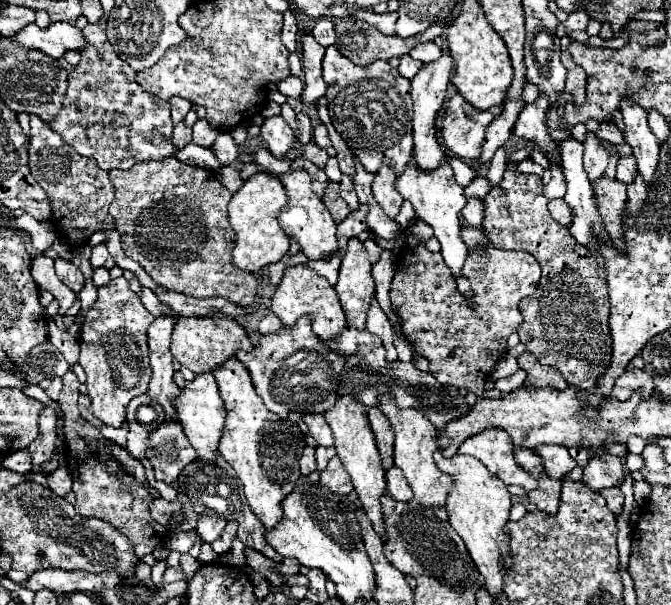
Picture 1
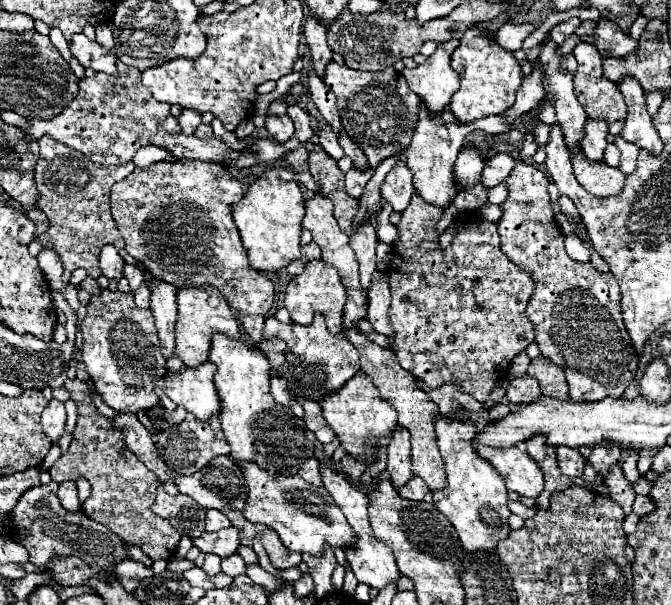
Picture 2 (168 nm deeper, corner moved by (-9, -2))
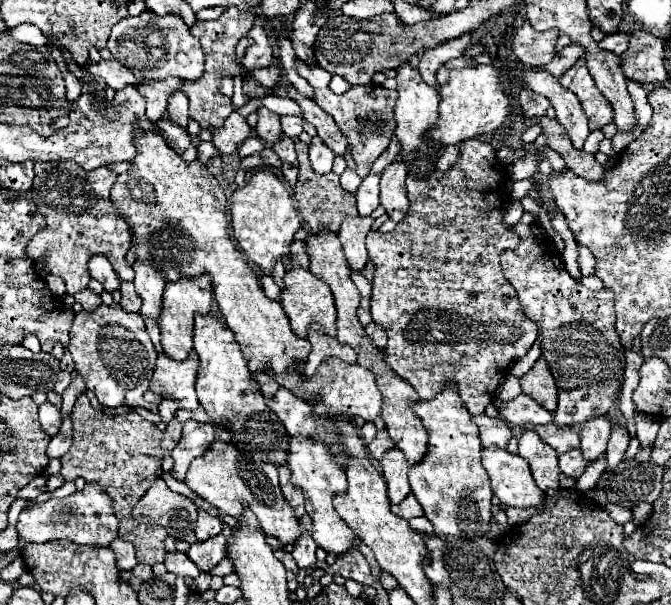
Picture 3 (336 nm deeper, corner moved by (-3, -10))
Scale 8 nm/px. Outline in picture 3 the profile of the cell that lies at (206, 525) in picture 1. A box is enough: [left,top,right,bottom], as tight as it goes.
[196,510,222,540]

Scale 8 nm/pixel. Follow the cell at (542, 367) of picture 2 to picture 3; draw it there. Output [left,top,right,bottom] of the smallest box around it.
[520,358,556,412]

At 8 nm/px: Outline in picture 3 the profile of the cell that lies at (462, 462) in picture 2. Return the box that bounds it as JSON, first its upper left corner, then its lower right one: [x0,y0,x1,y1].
[410,386,492,538]

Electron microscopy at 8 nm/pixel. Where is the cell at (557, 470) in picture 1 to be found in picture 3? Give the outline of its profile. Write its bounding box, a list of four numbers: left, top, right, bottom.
[558,450,588,478]

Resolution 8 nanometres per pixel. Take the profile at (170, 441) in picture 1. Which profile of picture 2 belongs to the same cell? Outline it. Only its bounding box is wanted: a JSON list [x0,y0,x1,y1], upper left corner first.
[156,414,230,474]

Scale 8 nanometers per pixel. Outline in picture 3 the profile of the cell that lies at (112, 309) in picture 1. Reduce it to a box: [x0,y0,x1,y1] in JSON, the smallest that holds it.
[70,304,158,406]

